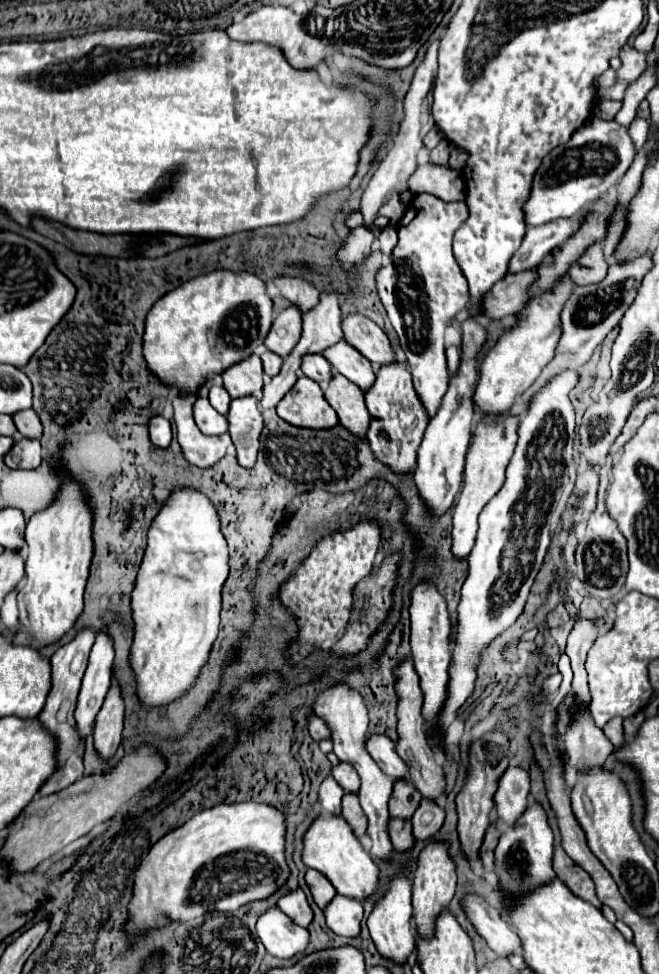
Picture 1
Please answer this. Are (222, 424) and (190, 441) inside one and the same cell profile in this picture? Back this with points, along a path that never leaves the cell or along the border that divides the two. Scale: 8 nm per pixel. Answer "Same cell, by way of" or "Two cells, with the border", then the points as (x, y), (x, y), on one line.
Two cells, with the border (197, 396), (192, 410), (199, 431), (204, 436), (228, 434)

